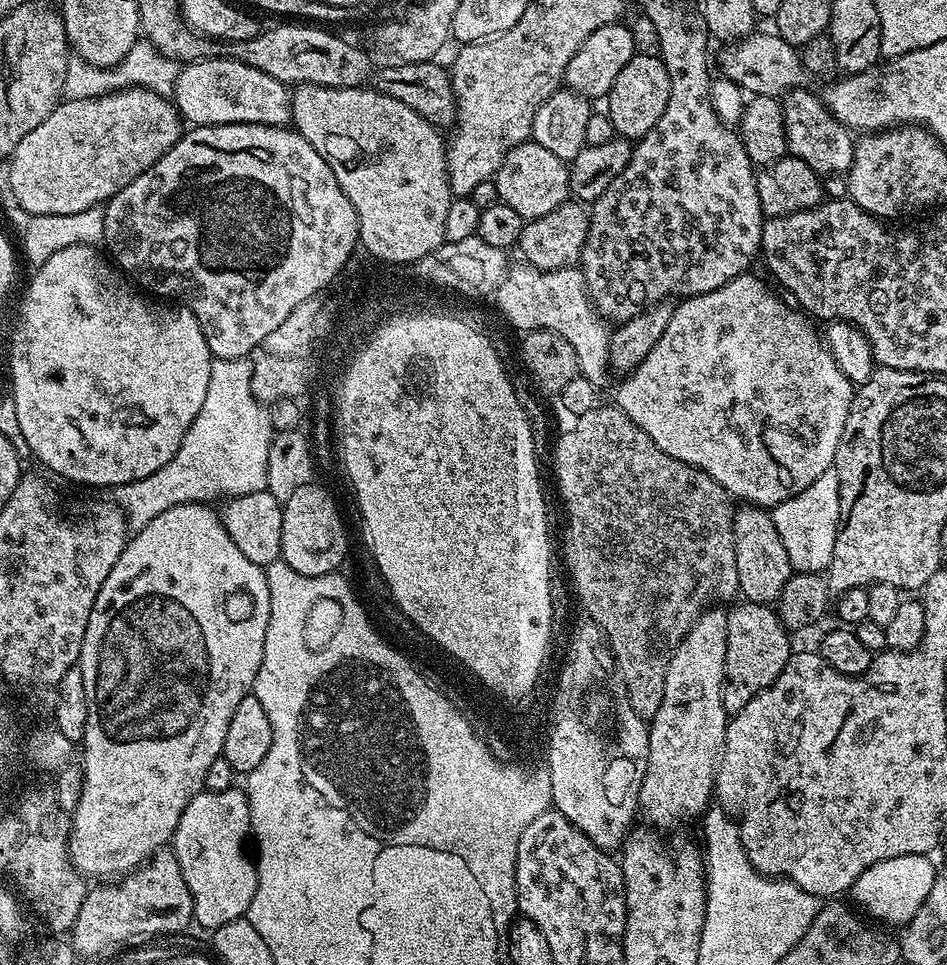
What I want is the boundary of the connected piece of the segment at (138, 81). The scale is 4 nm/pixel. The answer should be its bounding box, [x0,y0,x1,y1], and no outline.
[64,38,181,100]

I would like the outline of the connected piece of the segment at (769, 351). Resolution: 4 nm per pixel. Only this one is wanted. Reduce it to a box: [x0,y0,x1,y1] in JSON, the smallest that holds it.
[614,274,854,510]

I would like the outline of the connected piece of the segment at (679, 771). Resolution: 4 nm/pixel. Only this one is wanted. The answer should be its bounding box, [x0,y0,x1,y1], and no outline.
[638,608,730,830]

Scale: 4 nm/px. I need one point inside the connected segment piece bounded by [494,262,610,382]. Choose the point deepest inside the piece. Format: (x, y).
(528, 298)

